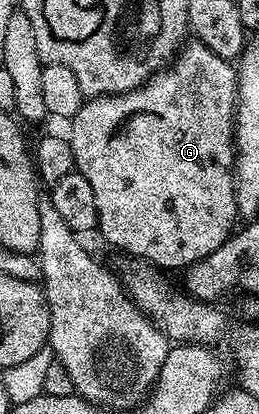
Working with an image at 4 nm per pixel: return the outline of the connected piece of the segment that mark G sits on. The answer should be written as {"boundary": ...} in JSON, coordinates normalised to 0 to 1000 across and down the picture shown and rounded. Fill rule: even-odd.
{"boundary":[[[737,92],[676,130],[672,145],[641,167],[602,174],[583,191],[564,193],[541,213],[517,213],[494,222],[471,222],[448,232],[355,232],[324,239],[313,266],[274,283],[266,292],[266,336],[282,382],[290,384],[290,413],[309,415],[344,437],[344,452],[359,459],[359,478],[375,483],[382,510],[378,558],[398,558],[398,570],[444,599],[494,609],[494,621],[533,623],[571,638],[598,640],[618,652],[645,647],[691,647],[718,652],[761,630],[822,614],[911,558],[907,531],[927,529],[915,507],[915,478],[907,476],[907,246],[923,237],[923,186],[903,152],[869,140],[838,140],[807,111],[792,111],[768,97]]]}

